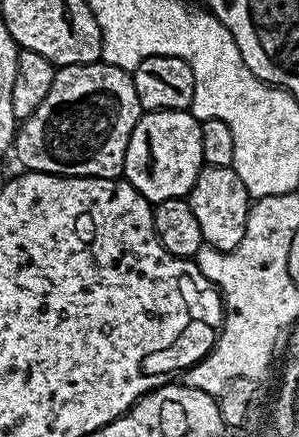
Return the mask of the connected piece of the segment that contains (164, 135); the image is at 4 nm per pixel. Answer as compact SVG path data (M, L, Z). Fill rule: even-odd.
M190 111L144 112L125 150L123 176L148 202L186 197L204 167L201 123Z

